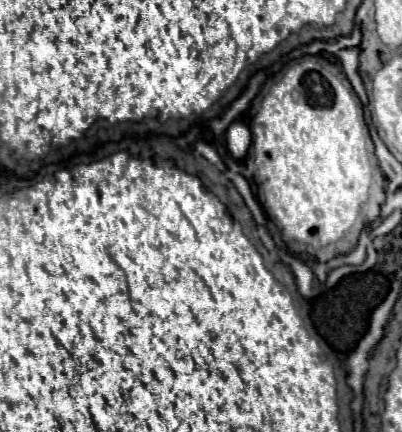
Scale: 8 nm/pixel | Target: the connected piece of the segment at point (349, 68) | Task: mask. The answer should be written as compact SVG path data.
M350 47L350 49L340 49L338 51L338 57L342 61L342 69L346 73L346 77L350 79L354 91L358 93L360 101L366 105L368 99L366 99L366 91L364 91L364 85L362 85L362 79L358 75L358 49L356 47Z

